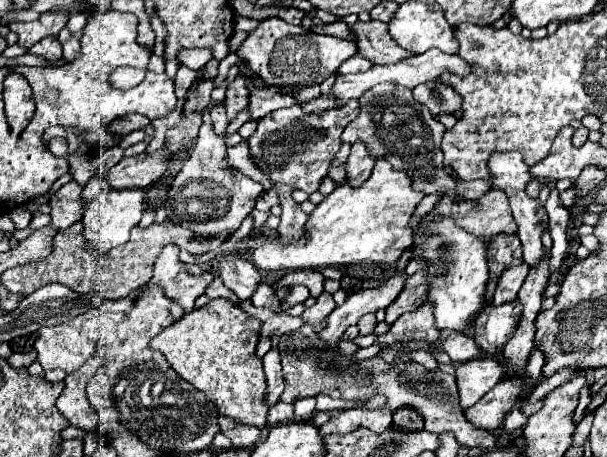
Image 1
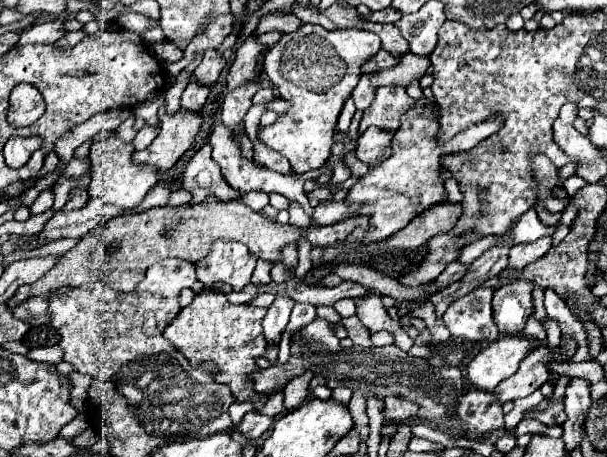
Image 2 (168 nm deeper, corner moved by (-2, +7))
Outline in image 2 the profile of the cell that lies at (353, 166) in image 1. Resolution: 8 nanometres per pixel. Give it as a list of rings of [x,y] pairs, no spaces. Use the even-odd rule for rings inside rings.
[[[376,126],[368,128],[368,130],[358,138],[356,158],[362,160],[362,162],[368,164],[368,166],[380,164],[382,160],[386,160],[386,156],[392,154],[392,150],[390,150],[392,138],[394,138],[394,132],[378,130]]]

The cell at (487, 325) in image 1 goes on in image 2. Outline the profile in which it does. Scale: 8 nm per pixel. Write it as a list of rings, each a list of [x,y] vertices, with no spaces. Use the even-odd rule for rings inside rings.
[[[528,280],[510,282],[494,290],[494,298],[492,298],[494,320],[502,334],[512,336],[524,330],[528,316],[534,312],[532,290],[534,284],[528,284]]]

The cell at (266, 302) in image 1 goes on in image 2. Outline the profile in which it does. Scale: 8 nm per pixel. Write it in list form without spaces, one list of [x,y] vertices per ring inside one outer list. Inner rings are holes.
[[[258,260],[256,268],[254,268],[254,274],[252,274],[252,284],[264,286],[264,284],[272,282],[272,278],[270,278],[270,268],[272,268],[272,264],[268,264],[268,262],[264,262],[264,260]]]

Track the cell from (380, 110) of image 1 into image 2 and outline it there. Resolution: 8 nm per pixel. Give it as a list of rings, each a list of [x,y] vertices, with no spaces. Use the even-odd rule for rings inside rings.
[[[402,85],[382,86],[376,92],[374,102],[364,110],[360,132],[366,132],[368,126],[376,126],[382,130],[398,130],[401,117],[414,106],[414,100],[406,94]]]

